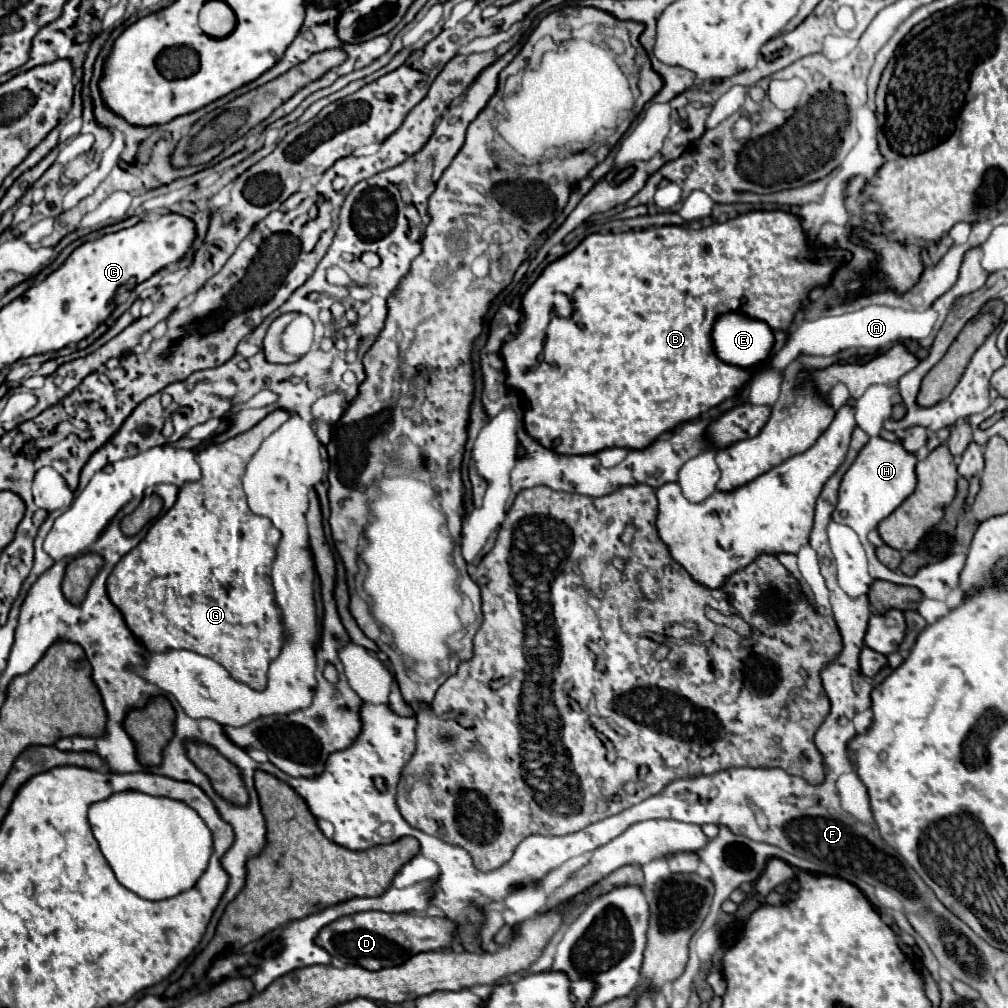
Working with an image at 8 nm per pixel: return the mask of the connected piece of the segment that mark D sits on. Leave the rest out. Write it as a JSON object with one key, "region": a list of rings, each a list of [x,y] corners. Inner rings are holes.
{"region":[[[366,911],[348,915],[326,925],[316,943],[330,953],[332,963],[338,967],[360,965],[364,969],[380,969],[394,967],[404,963],[404,959],[434,949],[446,949],[454,935],[454,923],[444,917],[414,917],[408,913],[382,913],[382,911]],[[416,923],[416,925],[414,925]]]}

